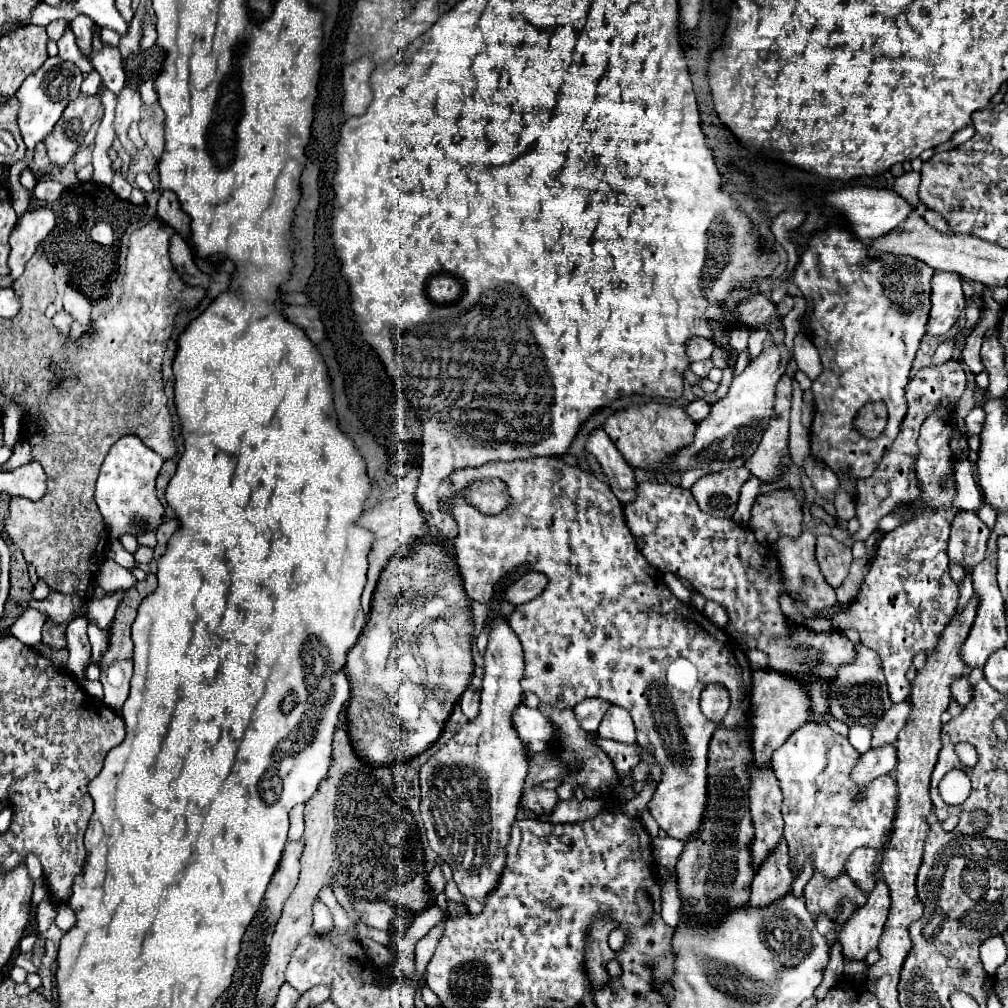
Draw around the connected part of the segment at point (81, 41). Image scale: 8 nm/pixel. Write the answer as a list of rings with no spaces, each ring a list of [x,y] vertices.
[[[78,14],[70,24],[72,24],[72,30],[76,34],[76,40],[78,40],[78,46],[80,46],[82,54],[88,56],[90,50],[92,50],[92,24],[94,22],[88,16]]]

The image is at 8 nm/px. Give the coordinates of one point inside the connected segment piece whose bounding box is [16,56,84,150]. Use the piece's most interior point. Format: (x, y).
(43, 97)

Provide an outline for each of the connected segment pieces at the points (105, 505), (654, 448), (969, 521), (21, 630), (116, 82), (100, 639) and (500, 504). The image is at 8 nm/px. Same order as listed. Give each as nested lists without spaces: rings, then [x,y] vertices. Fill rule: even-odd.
[[[134,434],[122,436],[110,448],[100,468],[94,496],[110,538],[120,538],[122,534],[136,534],[142,530],[156,530],[156,526],[162,522],[164,506],[156,498],[156,486],[154,486],[162,464],[164,458],[160,458],[160,454],[144,446],[144,442]]]
[[[648,402],[642,406],[628,406],[624,410],[616,410],[604,422],[604,430],[610,440],[616,444],[626,462],[636,466],[652,466],[652,462],[666,462],[672,450],[686,446],[692,442],[694,420],[684,412],[684,408],[674,408],[664,402]]]
[[[966,512],[952,522],[952,534],[948,542],[948,558],[952,564],[960,564],[964,568],[974,568],[984,560],[990,530],[988,526],[974,514]]]
[[[34,608],[25,610],[20,618],[14,622],[10,628],[10,634],[16,636],[18,640],[27,646],[38,646],[42,640],[42,627],[46,622],[46,617]]]
[[[102,46],[100,54],[96,54],[92,58],[92,64],[100,72],[102,84],[108,90],[112,90],[114,94],[120,94],[120,90],[126,86],[126,74],[122,68],[122,56],[120,56],[118,48]]]
[[[90,622],[88,636],[90,636],[90,644],[92,644],[92,662],[96,664],[100,660],[100,654],[104,654],[104,646],[108,646],[108,632],[100,630],[96,622]]]
[[[484,478],[468,484],[462,490],[462,498],[468,500],[476,510],[480,510],[486,516],[500,514],[510,504],[508,486],[500,478]]]

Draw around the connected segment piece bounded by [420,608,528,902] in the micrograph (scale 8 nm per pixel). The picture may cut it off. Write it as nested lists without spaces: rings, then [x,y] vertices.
[[[494,608],[490,614],[490,636],[488,648],[484,652],[484,684],[482,684],[482,702],[480,714],[476,720],[470,720],[462,726],[458,734],[454,734],[436,754],[432,754],[426,764],[420,768],[420,786],[422,786],[422,800],[420,812],[428,832],[430,848],[452,868],[454,882],[458,884],[460,892],[466,898],[474,898],[484,902],[490,892],[500,884],[504,866],[506,866],[506,846],[510,842],[510,830],[516,820],[522,786],[528,772],[528,752],[526,746],[520,742],[518,734],[512,730],[512,712],[522,700],[520,678],[524,670],[522,646],[516,638],[514,630],[504,620],[504,612]]]

